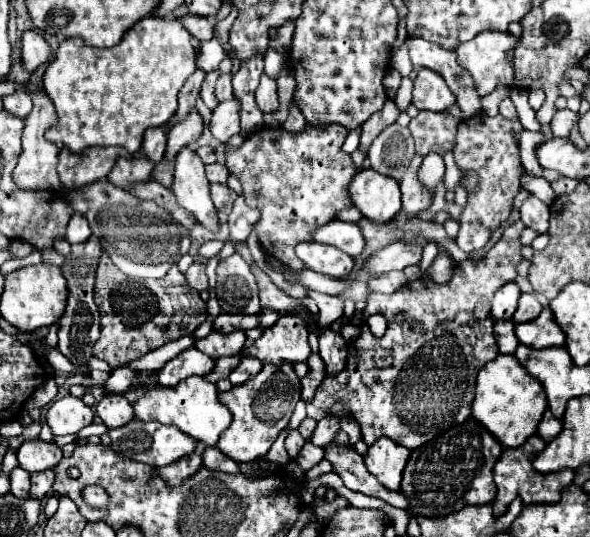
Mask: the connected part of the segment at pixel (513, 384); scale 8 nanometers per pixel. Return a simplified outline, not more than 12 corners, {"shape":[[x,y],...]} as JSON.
{"shape":[[498,354],[478,372],[472,416],[504,448],[534,436],[544,388]]}

